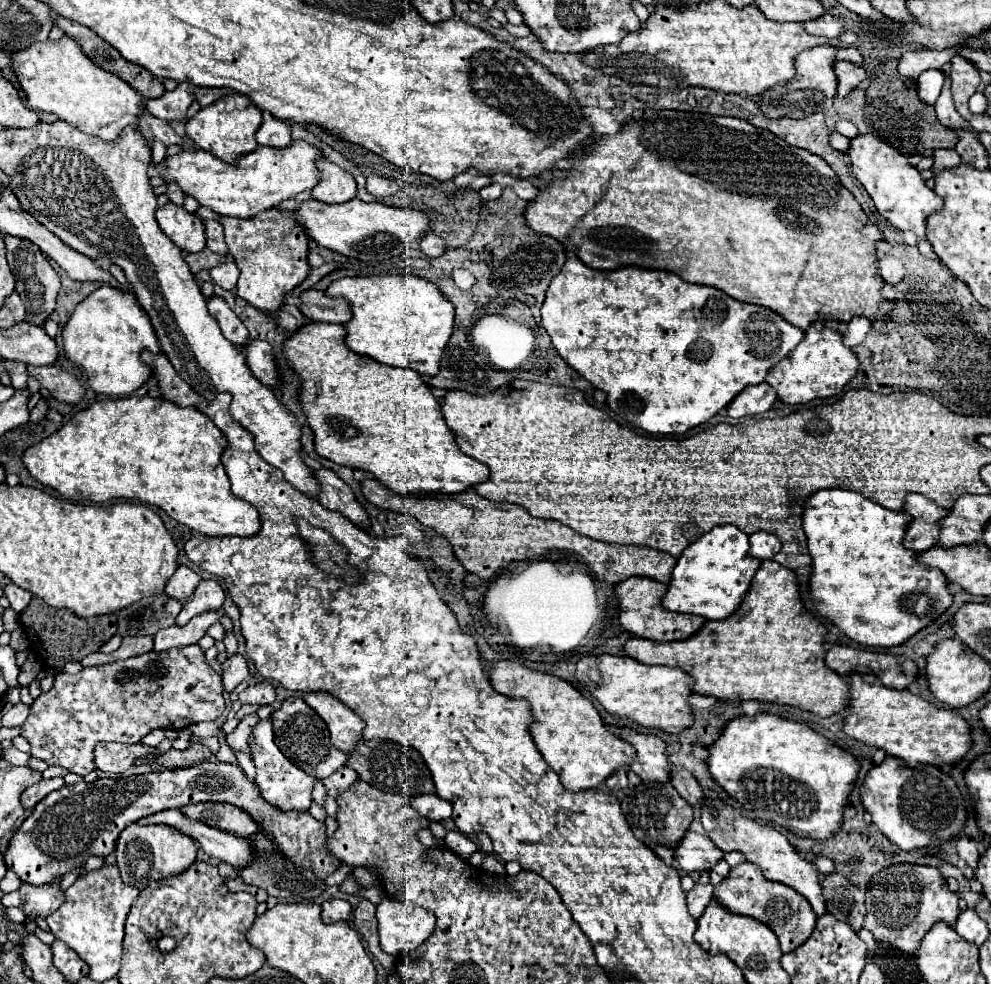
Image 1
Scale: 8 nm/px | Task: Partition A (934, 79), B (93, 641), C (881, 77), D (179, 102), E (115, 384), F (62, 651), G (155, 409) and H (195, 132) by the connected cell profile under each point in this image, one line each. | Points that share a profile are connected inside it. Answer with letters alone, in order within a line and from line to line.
A
B F
C
D
E
G
H

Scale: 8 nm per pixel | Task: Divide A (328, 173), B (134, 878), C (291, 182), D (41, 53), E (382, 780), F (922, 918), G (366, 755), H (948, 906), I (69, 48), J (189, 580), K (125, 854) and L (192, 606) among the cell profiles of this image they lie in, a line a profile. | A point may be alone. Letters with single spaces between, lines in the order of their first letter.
A
B K
C
D I
E G
F H
J
L

